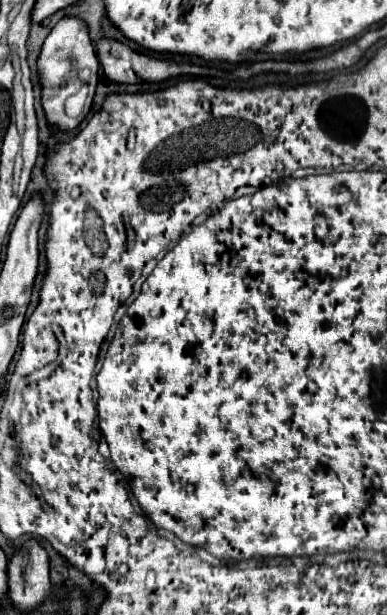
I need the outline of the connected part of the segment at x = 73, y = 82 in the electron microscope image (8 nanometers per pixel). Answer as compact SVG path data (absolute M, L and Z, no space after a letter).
M65 16L47 36L39 56L39 78L43 84L43 108L53 128L73 130L91 110L91 100L97 86L99 60L95 56L89 26L79 16Z

